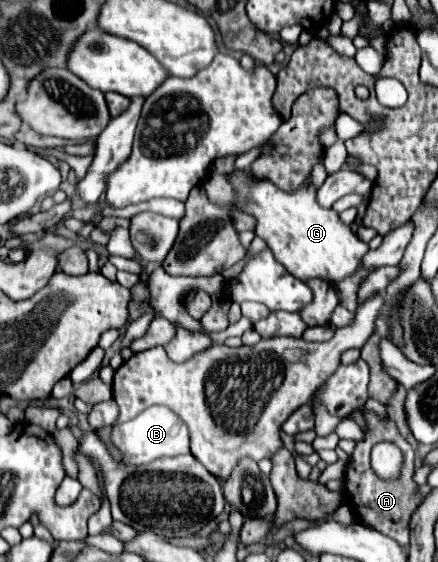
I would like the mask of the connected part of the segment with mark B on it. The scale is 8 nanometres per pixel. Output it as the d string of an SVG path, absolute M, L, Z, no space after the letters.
M151 406L143 410L135 420L115 424L111 432L111 444L119 450L123 464L141 466L157 458L187 454L189 452L189 430L187 430L187 424L167 406Z

